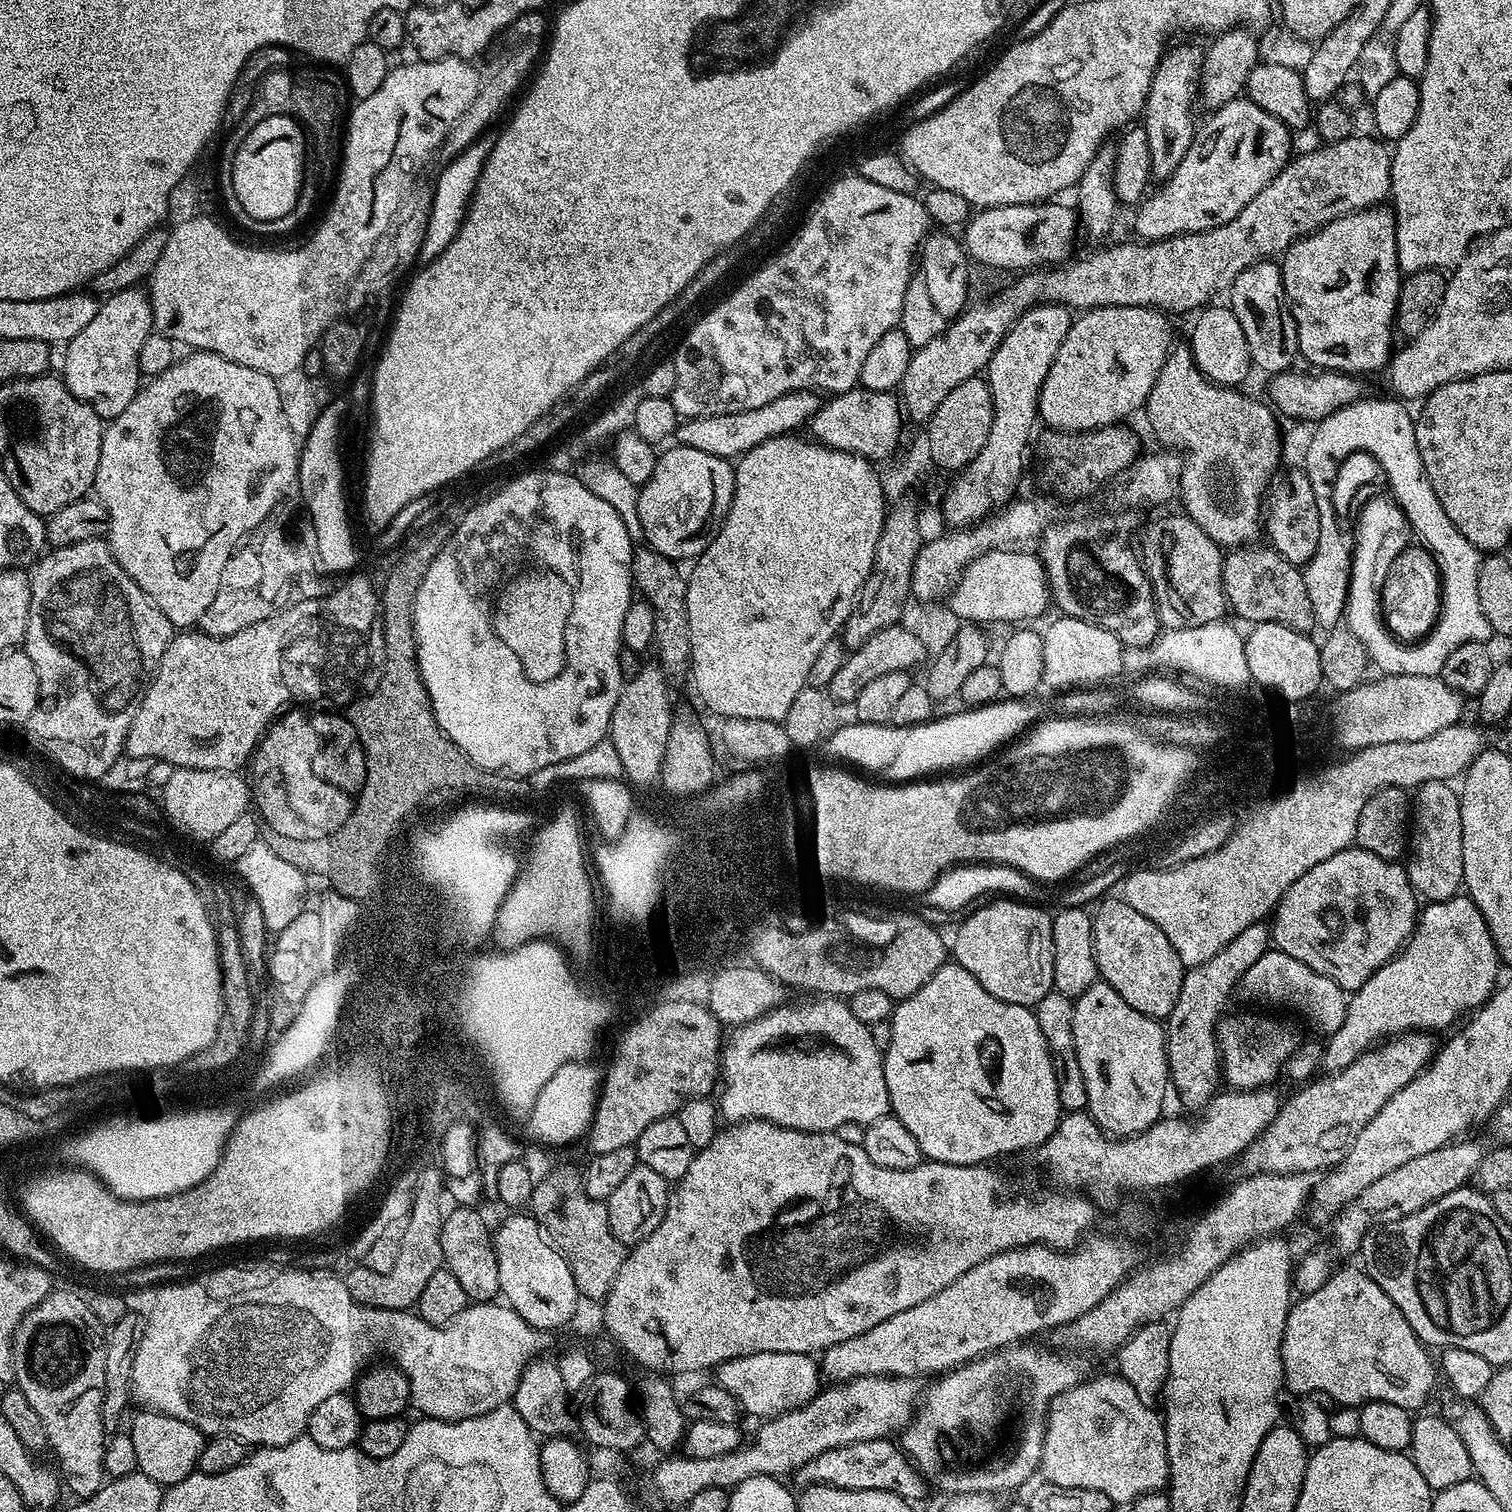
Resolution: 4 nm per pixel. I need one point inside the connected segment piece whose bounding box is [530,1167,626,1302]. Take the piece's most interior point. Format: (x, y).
(578, 1225)

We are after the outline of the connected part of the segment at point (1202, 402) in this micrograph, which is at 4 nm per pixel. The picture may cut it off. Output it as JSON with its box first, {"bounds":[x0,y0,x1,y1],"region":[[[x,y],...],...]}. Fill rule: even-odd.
{"bounds":[1146,346,1281,550],"region":[[[1180,346],[1173,347],[1172,351],[1168,353],[1166,362],[1162,366],[1162,370],[1158,374],[1158,378],[1154,382],[1154,386],[1148,395],[1146,413],[1148,412],[1148,424],[1152,427],[1153,434],[1164,443],[1161,445],[1163,445],[1165,449],[1175,450],[1177,453],[1183,454],[1186,457],[1180,470],[1180,490],[1178,493],[1179,503],[1184,503],[1183,511],[1194,522],[1198,522],[1198,526],[1202,526],[1202,530],[1206,530],[1206,534],[1215,544],[1221,545],[1228,550],[1251,545],[1253,541],[1255,541],[1252,539],[1258,534],[1261,535],[1262,509],[1266,504],[1268,486],[1272,483],[1274,477],[1277,475],[1278,469],[1281,467],[1281,465],[1279,466],[1280,432],[1276,429],[1276,420],[1278,421],[1278,416],[1263,399],[1261,400],[1262,401],[1251,400],[1250,397],[1243,396],[1240,390],[1237,390],[1235,387],[1225,386],[1223,384],[1213,384],[1212,381],[1207,380],[1202,374],[1202,370],[1198,370],[1198,366],[1192,357],[1192,349],[1188,346],[1184,346],[1184,348],[1180,348]]]}

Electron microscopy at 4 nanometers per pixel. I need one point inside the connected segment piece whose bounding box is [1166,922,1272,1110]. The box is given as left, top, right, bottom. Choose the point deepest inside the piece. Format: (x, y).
(1194, 1065)

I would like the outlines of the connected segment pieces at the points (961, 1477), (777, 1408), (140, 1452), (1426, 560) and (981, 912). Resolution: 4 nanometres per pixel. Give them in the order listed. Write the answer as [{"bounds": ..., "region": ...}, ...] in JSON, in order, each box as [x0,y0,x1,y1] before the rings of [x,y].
[{"bounds":[902,1342,1090,1494],"region":[[[1024,1342],[1019,1346],[989,1352],[941,1375],[934,1382],[937,1384],[929,1390],[927,1387],[912,1419],[902,1432],[902,1447],[916,1471],[931,1487],[933,1484],[938,1491],[944,1492],[940,1494],[1001,1494],[1007,1488],[1022,1487],[1032,1475],[1037,1475],[1048,1408],[1067,1388],[1078,1386],[1090,1376],[1087,1355],[1064,1352],[1047,1352],[1044,1348],[1035,1348],[1032,1342]]]},{"bounds":[715,1352,822,1418],"region":[[[759,1352],[746,1354],[719,1365],[715,1383],[721,1384],[740,1404],[745,1413],[759,1418],[781,1416],[803,1404],[809,1404],[822,1391],[822,1368],[807,1352]]]},{"bounds":[126,1410,206,1486],"region":[[[140,1410],[140,1413],[132,1420],[132,1428],[129,1427],[126,1433],[133,1440],[137,1458],[136,1467],[139,1472],[146,1474],[146,1478],[154,1478],[154,1482],[158,1482],[162,1486],[171,1486],[182,1482],[190,1473],[197,1471],[200,1455],[206,1443],[204,1433],[199,1432],[190,1422],[182,1422],[173,1416],[151,1410]]]},{"bounds":[1382,544,1440,642],"region":[[[1414,544],[1401,553],[1383,588],[1382,609],[1387,628],[1399,641],[1416,642],[1428,635],[1440,613],[1440,577],[1429,550]]]},{"bounds":[950,898,1054,1006],"region":[[[996,898],[993,904],[988,904],[985,908],[980,908],[977,912],[969,911],[964,921],[960,924],[960,929],[956,932],[956,941],[951,941],[950,952],[954,957],[955,963],[961,964],[970,974],[974,974],[974,978],[978,978],[978,982],[982,982],[982,986],[990,994],[994,994],[994,998],[998,998],[1002,1002],[1010,1002],[1011,1004],[1023,1004],[1025,1006],[1034,1006],[1045,996],[1047,992],[1053,991],[1052,979],[1054,978],[1054,938],[1052,937],[1052,916],[1044,913],[1042,909],[1032,902],[1021,902],[1015,898]]]}]

